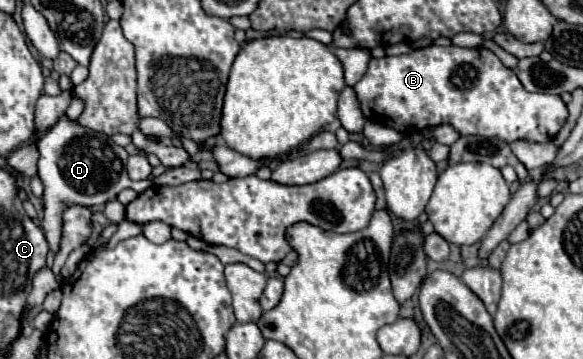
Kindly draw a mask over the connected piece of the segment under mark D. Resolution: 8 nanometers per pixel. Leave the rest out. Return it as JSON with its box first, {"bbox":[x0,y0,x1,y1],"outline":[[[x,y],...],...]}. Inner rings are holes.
{"bbox":[38,114,152,254],"outline":[[[62,114],[58,122],[38,138],[38,150],[40,150],[38,176],[44,184],[42,228],[48,246],[54,254],[58,254],[58,244],[62,242],[62,212],[66,212],[70,204],[98,206],[106,204],[108,200],[114,200],[116,194],[124,188],[144,192],[146,188],[152,186],[152,182],[148,180],[134,182],[128,178],[126,174],[128,152],[122,146],[114,144],[112,138],[106,134],[80,126],[66,114]]]}

